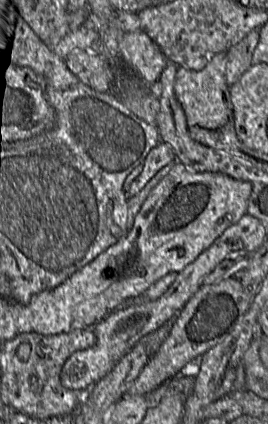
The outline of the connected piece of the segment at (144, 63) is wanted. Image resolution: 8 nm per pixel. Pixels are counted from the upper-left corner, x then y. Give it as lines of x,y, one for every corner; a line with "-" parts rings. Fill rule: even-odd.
141,29
121,32
119,50
123,62
146,84
157,81
169,62
150,36

